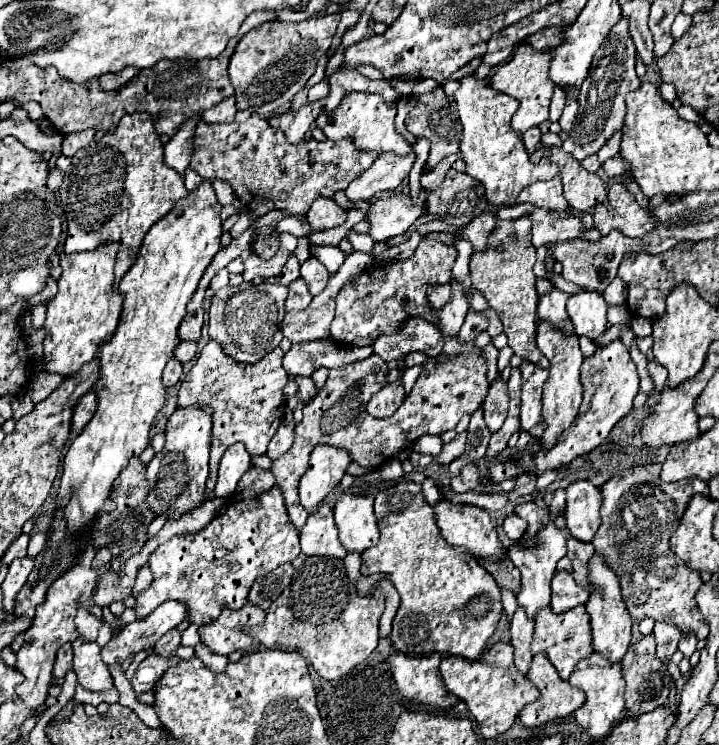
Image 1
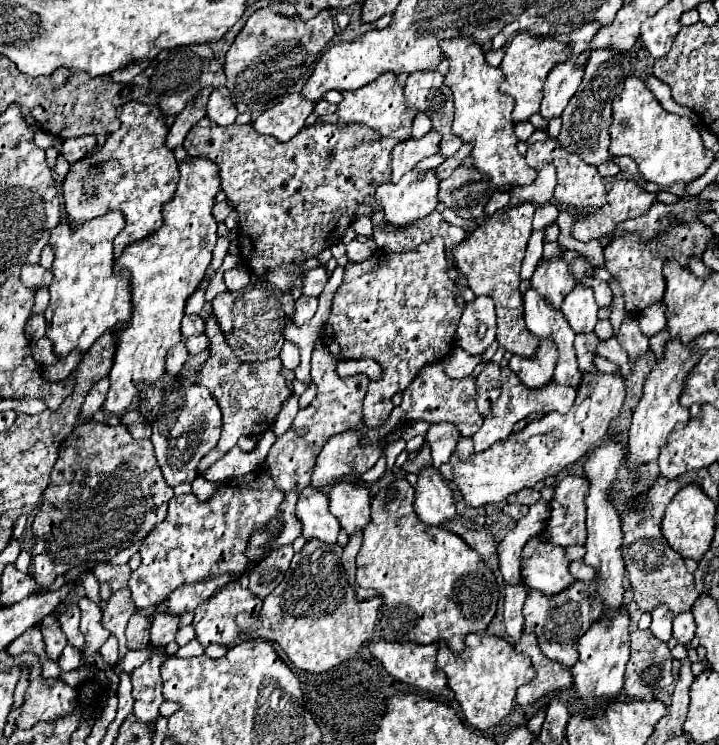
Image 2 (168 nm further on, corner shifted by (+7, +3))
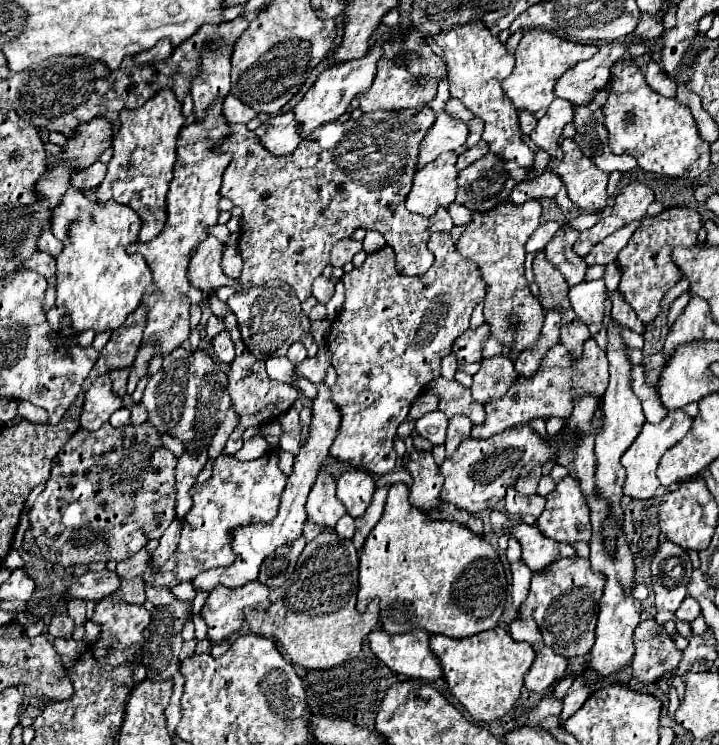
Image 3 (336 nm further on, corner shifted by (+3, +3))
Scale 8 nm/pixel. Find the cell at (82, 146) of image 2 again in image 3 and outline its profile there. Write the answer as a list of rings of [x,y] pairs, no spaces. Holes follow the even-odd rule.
[[[96,161],[96,163],[92,163],[90,167],[74,169],[70,183],[72,183],[76,189],[84,191],[84,189],[92,189],[92,187],[100,185],[102,179],[104,179],[104,175],[106,175],[106,165],[100,163],[100,161]]]

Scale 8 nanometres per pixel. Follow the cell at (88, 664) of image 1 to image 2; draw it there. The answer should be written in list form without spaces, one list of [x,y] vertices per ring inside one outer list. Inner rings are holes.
[[[68,605],[68,609],[64,613],[60,613],[60,623],[62,623],[62,631],[68,637],[68,643],[72,643],[76,649],[82,651],[84,647],[84,635],[80,631],[80,609],[78,605]]]

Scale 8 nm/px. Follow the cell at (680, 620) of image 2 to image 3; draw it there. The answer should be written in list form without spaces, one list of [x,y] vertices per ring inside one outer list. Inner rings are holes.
[[[686,597],[686,599],[682,601],[682,605],[680,605],[680,609],[674,613],[674,617],[676,617],[678,621],[686,621],[686,623],[692,623],[698,615],[700,615],[700,605],[698,605],[696,599],[692,599],[692,597]]]

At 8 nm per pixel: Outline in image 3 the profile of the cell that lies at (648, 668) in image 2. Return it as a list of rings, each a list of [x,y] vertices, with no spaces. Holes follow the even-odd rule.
[[[654,619],[642,621],[634,631],[634,659],[632,659],[632,677],[642,683],[656,683],[666,673],[674,671],[682,659],[682,653],[668,637],[662,625]]]

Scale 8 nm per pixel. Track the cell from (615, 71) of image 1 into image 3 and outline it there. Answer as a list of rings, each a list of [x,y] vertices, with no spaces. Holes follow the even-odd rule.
[[[610,81],[606,87],[594,91],[588,105],[578,105],[574,109],[572,125],[576,127],[576,145],[588,155],[602,171],[630,171],[636,167],[636,159],[628,155],[614,155],[608,145],[608,129],[604,127],[604,111],[602,105],[606,103],[610,93]]]

